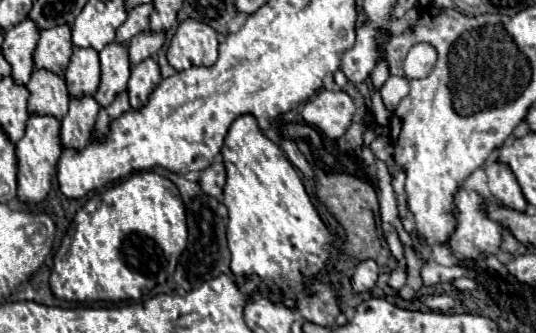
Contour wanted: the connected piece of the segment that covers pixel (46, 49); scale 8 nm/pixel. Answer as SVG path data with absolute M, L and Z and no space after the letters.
M68 25L52 27L40 33L40 41L34 51L34 65L38 69L46 69L62 77L70 57L72 57L72 41Z

